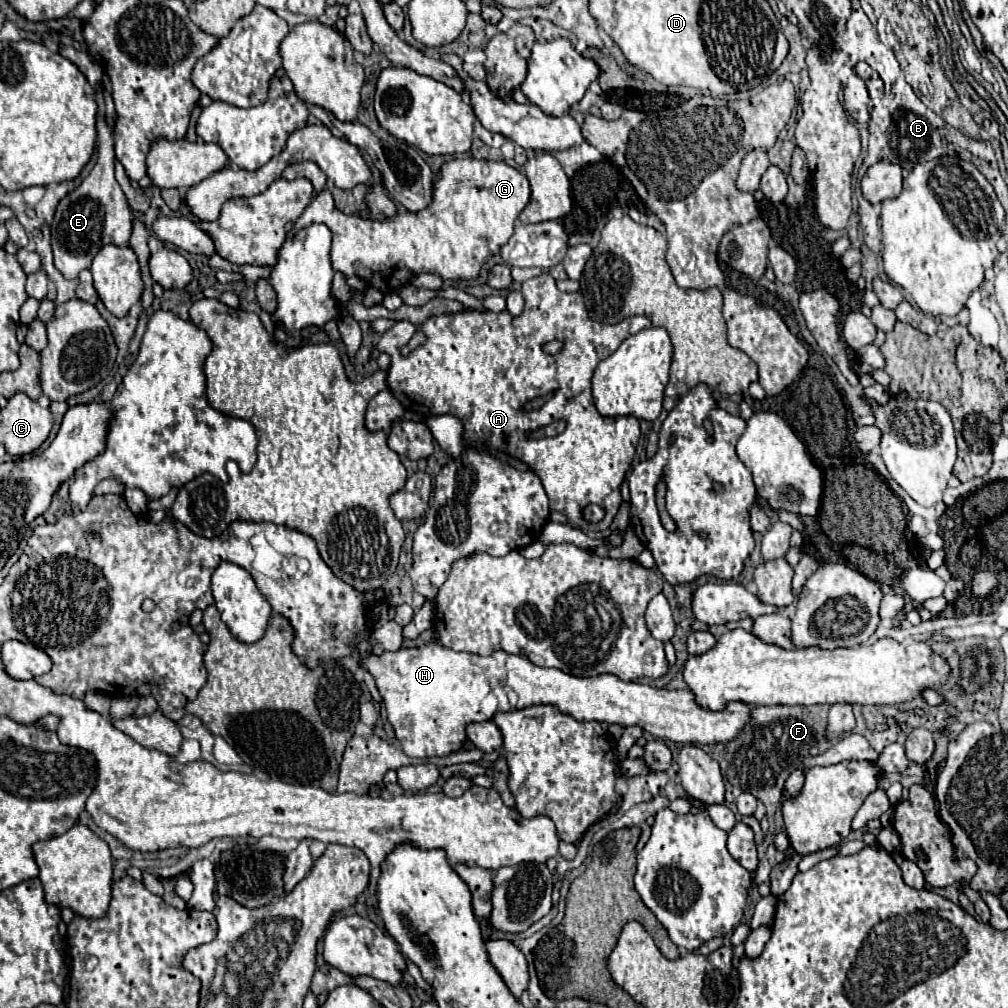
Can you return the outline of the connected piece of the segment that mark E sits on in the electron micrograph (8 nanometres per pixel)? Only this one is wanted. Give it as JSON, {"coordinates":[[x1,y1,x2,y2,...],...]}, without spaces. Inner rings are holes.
{"coordinates":[[99,115,97,119,97,135,99,135,99,159,95,167,91,169,89,177,63,201,57,205,55,219,51,223,51,245,53,245,53,261,59,273,67,279,77,279,83,269,91,267,93,257,99,253,101,247,107,243,113,245,125,245,131,237,131,209,127,203,125,193,121,191,113,161,113,131,105,123,105,115]]}

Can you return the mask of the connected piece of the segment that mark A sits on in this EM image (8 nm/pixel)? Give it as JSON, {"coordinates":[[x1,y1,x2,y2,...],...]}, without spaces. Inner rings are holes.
{"coordinates":[[549,273,527,279,523,283,523,299,525,309,519,317,511,317,509,311,493,313,475,309,463,309,453,315,431,317,421,325,421,331,427,337,425,343,411,351,407,357,401,355,401,347,407,345,417,327,409,321,397,321,397,325,385,331,381,341,377,343,379,351,391,355,391,367,387,371,389,391,407,411,421,415,451,413,461,419,465,429,465,441,485,443,493,451,503,451,527,463,529,469,541,477,551,501,551,511,563,513,569,527,583,531,605,531,621,505,621,483,635,455,635,445,639,441,639,421,635,417,599,415,591,395,591,377,601,359,611,355,627,337,639,333,641,329,649,329,651,321,643,315,633,315,625,317,617,325,595,323,587,313,583,295,559,291,555,279],[549,341,561,341,563,349,557,355,543,355,543,345],[559,419,567,423,563,433,543,439,527,437,527,431],[589,503,597,503,607,511,605,519,597,525,587,523,581,517,583,507]]}

